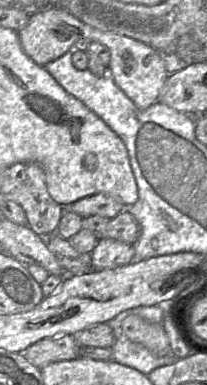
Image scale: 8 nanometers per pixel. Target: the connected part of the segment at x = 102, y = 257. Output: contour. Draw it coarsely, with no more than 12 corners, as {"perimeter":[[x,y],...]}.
{"perimeter":[[101,238],[90,255],[94,270],[130,264],[133,244]]}

